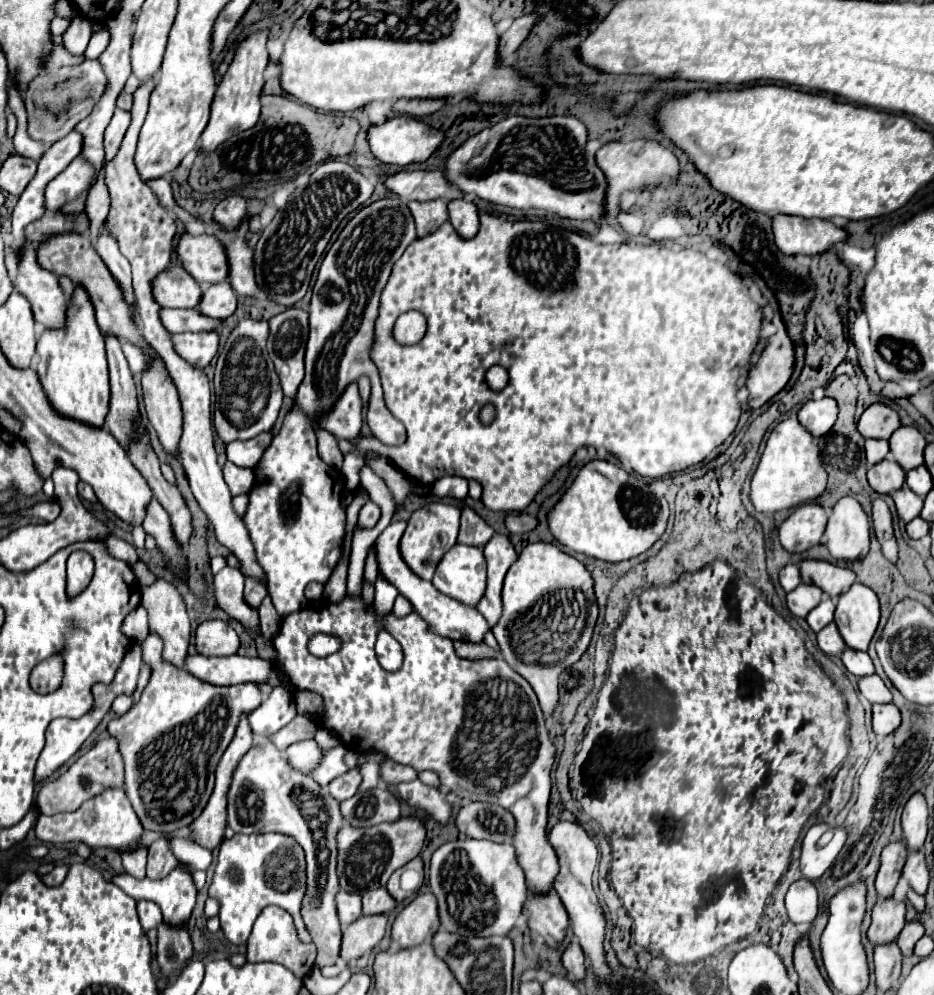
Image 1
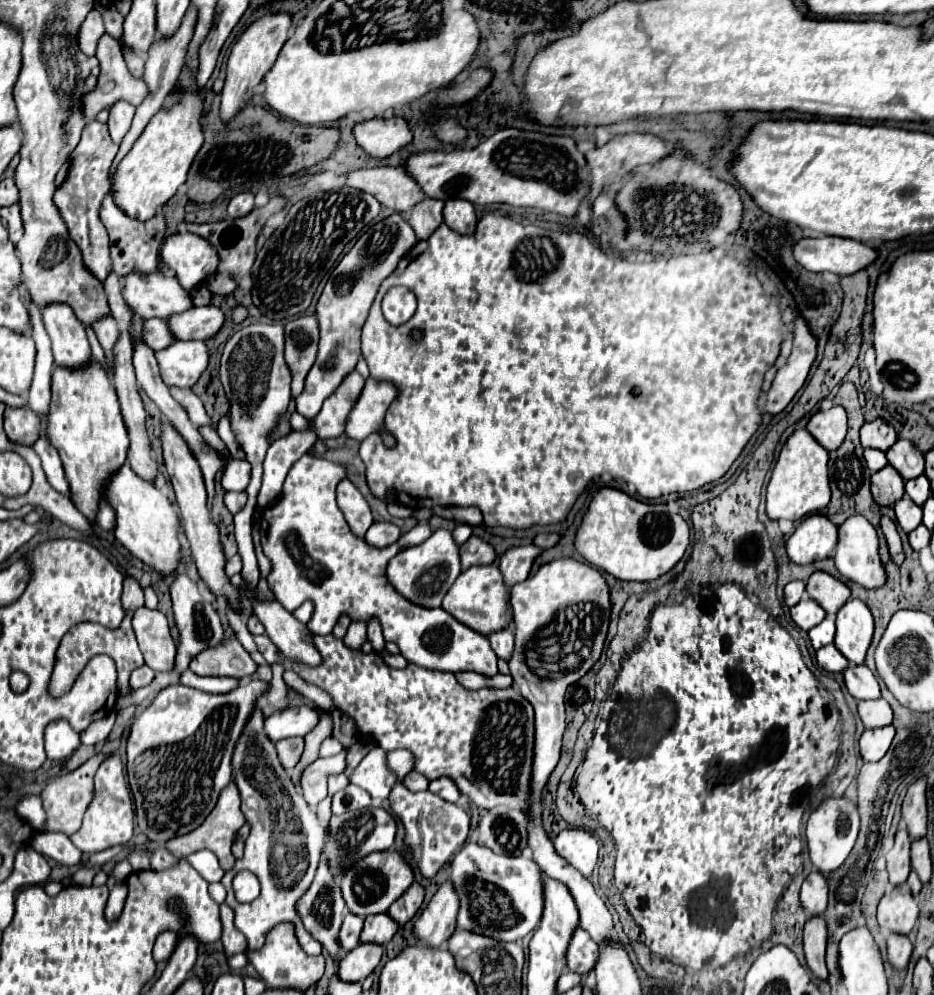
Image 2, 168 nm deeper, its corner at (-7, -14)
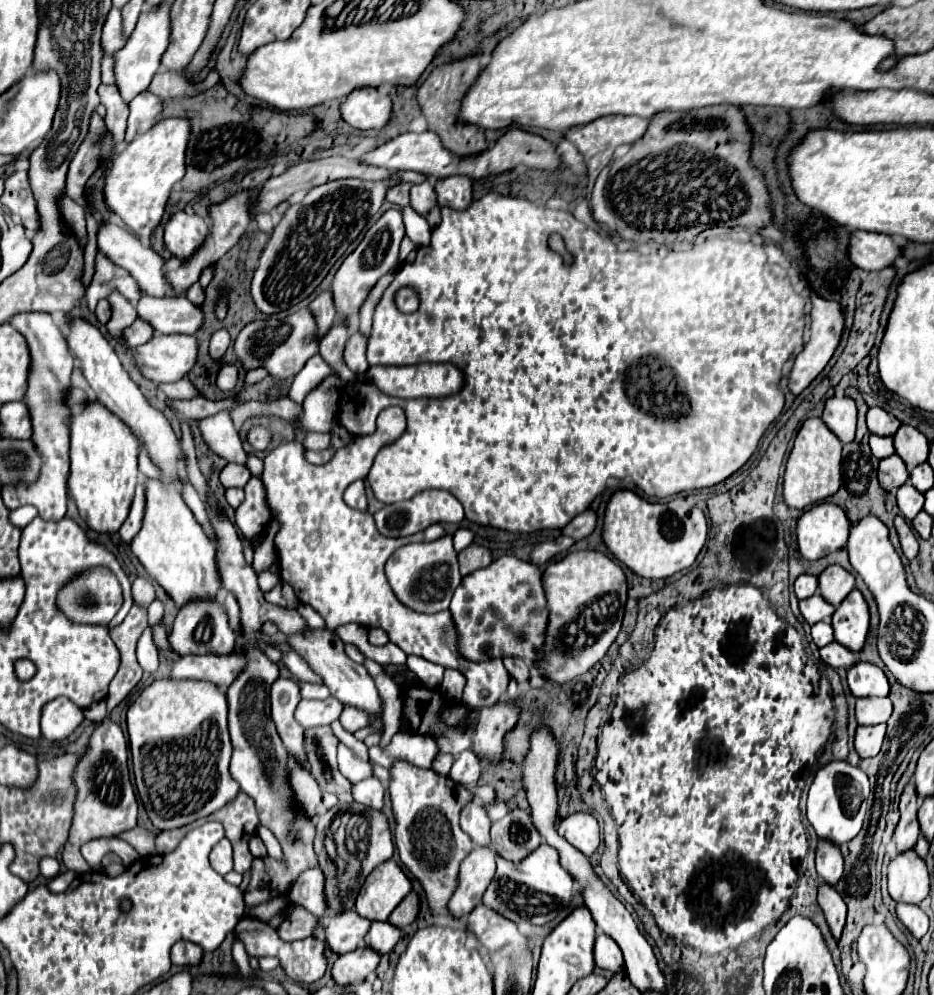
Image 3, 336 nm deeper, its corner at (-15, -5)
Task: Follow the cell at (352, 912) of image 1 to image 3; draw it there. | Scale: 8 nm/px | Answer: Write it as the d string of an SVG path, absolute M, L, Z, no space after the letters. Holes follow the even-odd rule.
M343 911L327 921L327 947L337 955L349 953L355 947L363 947L363 937L367 935L369 927L371 921L359 917L357 911Z

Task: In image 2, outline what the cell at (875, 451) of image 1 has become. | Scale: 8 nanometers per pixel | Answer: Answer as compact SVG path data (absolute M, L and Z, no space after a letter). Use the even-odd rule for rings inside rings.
M871 448L865 450L865 460L867 460L867 466L869 466L871 472L879 472L879 470L883 470L883 466L889 464L887 458L885 458L885 452L871 450Z

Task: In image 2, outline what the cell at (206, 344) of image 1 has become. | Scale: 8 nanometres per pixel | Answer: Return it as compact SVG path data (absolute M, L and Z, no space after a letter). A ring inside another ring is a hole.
M175 340L165 350L155 352L155 356L167 386L191 388L209 366L209 348L205 342Z

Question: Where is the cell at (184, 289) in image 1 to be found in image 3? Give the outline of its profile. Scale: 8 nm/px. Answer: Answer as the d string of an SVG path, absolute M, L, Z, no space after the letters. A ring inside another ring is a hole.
M113 219L113 221L107 221L107 223L99 225L99 231L97 231L97 249L99 249L101 255L111 259L115 265L127 269L135 277L135 281L139 283L143 293L153 295L153 297L163 297L171 289L169 283L163 277L163 259L147 243L143 243L141 239L131 235L129 229L121 221Z

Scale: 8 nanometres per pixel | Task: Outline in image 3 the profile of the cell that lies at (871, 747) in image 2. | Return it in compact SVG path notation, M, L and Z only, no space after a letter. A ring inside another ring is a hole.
M869 725L869 727L857 727L855 733L855 751L861 759L875 757L881 751L885 739L885 725Z

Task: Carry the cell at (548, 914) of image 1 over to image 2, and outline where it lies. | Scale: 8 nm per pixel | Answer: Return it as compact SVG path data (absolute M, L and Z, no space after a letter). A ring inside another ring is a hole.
M577 926L565 954L567 970L577 974L591 972L597 962L597 954L599 954L599 946L591 940L591 936L581 926Z

